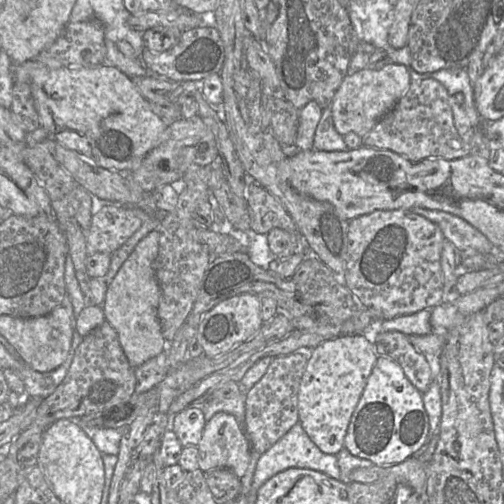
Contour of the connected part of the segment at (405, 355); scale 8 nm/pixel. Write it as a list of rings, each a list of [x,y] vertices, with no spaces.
[[[399,331],[375,333],[371,342],[378,356],[392,359],[403,369],[406,377],[424,393],[433,381],[433,373],[422,353],[410,343],[408,336]]]

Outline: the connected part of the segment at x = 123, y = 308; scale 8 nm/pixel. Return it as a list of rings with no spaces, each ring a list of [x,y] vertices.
[[[153,230],[143,237],[133,252],[125,260],[118,273],[108,285],[103,309],[106,320],[118,334],[121,347],[132,367],[137,368],[147,360],[157,356],[166,349],[166,339],[163,336],[158,317],[160,287],[155,273],[155,260],[159,251],[159,232]]]

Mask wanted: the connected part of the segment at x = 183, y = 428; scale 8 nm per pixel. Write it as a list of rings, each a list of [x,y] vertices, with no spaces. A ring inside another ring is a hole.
[[[187,408],[171,416],[169,429],[173,429],[181,445],[197,446],[201,440],[206,421],[200,408]]]

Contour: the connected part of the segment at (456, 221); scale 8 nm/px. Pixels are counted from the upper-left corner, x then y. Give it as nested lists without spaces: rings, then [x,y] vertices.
[[[413,206],[412,212],[437,224],[444,237],[451,241],[458,250],[474,249],[484,254],[500,253],[489,239],[463,218],[442,210]]]

